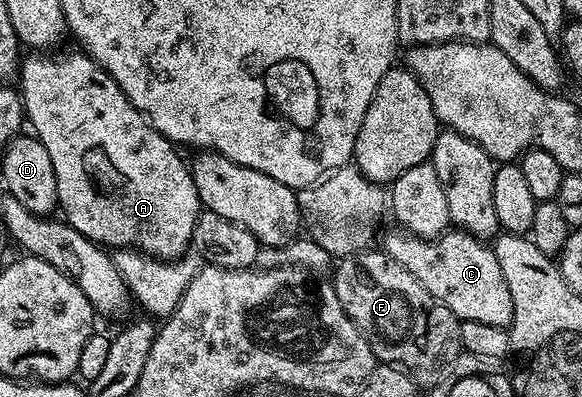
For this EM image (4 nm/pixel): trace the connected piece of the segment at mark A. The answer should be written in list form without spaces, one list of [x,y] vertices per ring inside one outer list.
[[[30,53],[21,60],[20,63],[20,94],[22,96],[22,110],[27,124],[30,123],[33,134],[48,149],[48,157],[52,157],[52,169],[56,172],[56,193],[58,194],[58,207],[64,216],[65,222],[72,225],[84,237],[88,237],[93,243],[101,245],[106,249],[133,249],[142,252],[143,255],[149,255],[152,259],[161,259],[163,261],[173,261],[187,254],[192,247],[192,229],[196,229],[198,214],[204,208],[202,202],[198,200],[196,185],[192,181],[192,173],[187,160],[182,160],[182,155],[177,146],[165,139],[160,132],[152,126],[146,116],[141,115],[128,101],[128,97],[116,85],[116,81],[102,66],[91,59],[85,53],[78,55],[54,55],[58,53]]]

